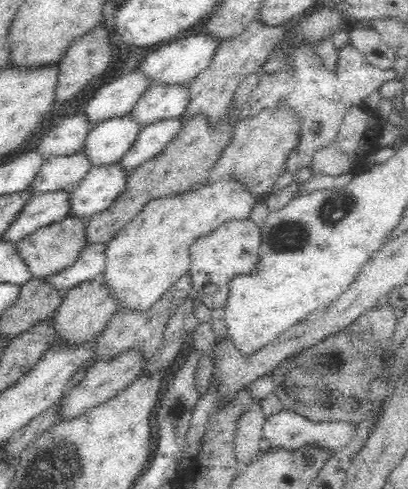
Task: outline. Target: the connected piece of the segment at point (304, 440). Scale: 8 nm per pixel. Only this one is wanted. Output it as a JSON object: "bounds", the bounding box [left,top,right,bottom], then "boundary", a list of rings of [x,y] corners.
{"bounds":[262,409,354,452],"boundary":[[[283,409],[275,414],[269,415],[263,426],[262,436],[269,440],[272,448],[280,448],[281,450],[297,450],[303,446],[316,446],[319,450],[326,452],[334,452],[338,448],[345,446],[351,436],[353,436],[354,423],[343,421],[323,421],[313,422],[303,415]]]}

